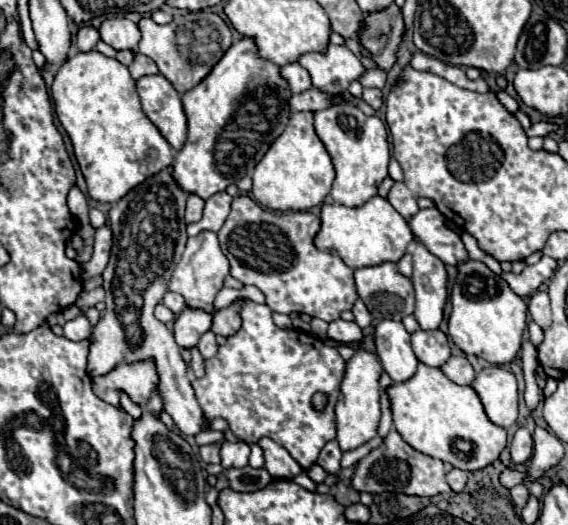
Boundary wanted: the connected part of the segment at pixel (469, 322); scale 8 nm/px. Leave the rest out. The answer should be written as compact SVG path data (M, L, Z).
M468 260L458 266L456 284L452 288L452 314L448 320L448 334L464 354L474 354L490 364L510 364L522 342L526 328L526 304L510 286L494 274L486 264Z

